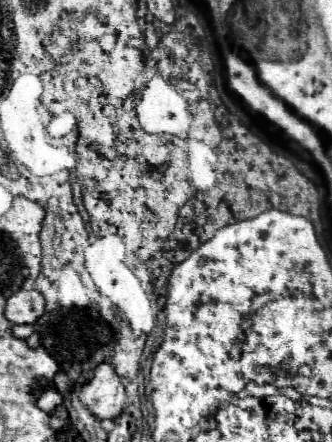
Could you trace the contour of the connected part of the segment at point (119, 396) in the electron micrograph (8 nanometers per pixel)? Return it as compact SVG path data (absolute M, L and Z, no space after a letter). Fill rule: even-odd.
M100 363L94 369L94 377L78 393L78 399L98 419L118 417L124 409L126 393L114 365Z

